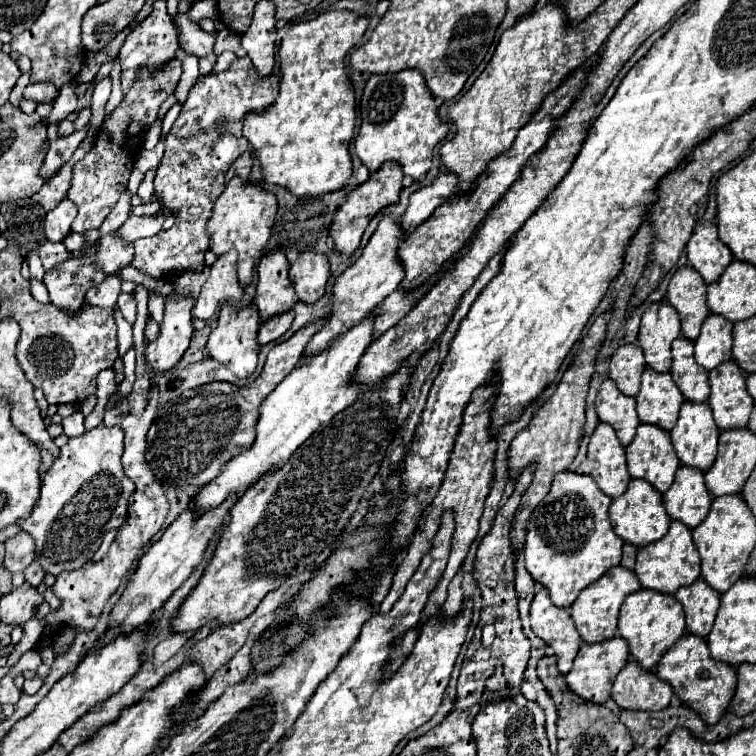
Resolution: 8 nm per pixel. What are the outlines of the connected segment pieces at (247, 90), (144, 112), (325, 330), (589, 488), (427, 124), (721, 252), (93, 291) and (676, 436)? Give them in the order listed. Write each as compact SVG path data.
M248 56L236 58L224 72L200 76L196 80L188 100L182 104L180 116L166 136L166 152L154 178L154 190L162 206L176 212L176 222L170 230L134 242L134 268L154 278L164 278L172 268L202 268L202 254L210 248L206 220L214 210L214 202L226 188L224 176L228 168L248 150L248 140L242 136L242 120L250 110L262 112L276 98L278 88L278 76L262 76Z
M174 58L162 72L150 74L148 68L140 68L138 72L138 84L126 94L122 104L104 120L104 124L98 130L98 142L88 152L88 156L74 164L72 168L72 182L68 188L68 198L78 206L78 216L72 222L72 230L82 234L90 228L100 228L104 218L112 212L118 198L126 192L126 184L136 160L136 154L140 152L142 138L154 124L160 104L174 94L176 84L182 74L182 62Z
M390 216L382 218L378 230L370 238L368 246L362 252L362 256L352 264L352 268L344 270L336 278L336 282L332 286L332 310L328 312L322 330L318 330L312 336L312 340L306 344L304 358L316 356L318 352L326 350L326 346L332 340L336 340L338 336L342 336L344 332L348 332L352 326L356 326L358 322L362 322L366 316L370 316L370 312L380 302L384 302L384 298L388 294L392 294L400 286L400 282L404 278L404 268L400 266L396 252L398 252L398 244L402 242L402 238L404 238L402 228L398 224L394 224Z
M560 472L552 482L552 490L532 512L524 546L524 566L548 590L558 608L572 606L586 586L620 564L624 542L614 534L608 520L610 504L612 498L600 492L592 476Z
M408 68L394 74L370 76L360 100L360 132L354 150L370 172L376 172L384 162L396 160L404 166L404 174L422 182L432 162L436 144L450 132L450 126L438 116L438 102L428 92L424 74Z
M700 220L694 228L694 236L690 238L688 246L688 262L698 274L704 278L706 284L712 284L722 276L726 266L734 260L730 248L722 244L718 238L718 228L714 222Z
M120 270L106 276L106 280L100 286L94 286L86 292L86 304L88 306L100 306L100 308L114 308L116 306L116 298L120 294L120 286L122 286L122 278L120 278Z
M684 402L670 436L682 466L706 472L714 464L720 432L714 424L714 418L710 416L710 406L706 402Z

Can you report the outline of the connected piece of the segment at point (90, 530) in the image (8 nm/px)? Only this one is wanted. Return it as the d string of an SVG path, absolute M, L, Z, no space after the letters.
M104 424L74 440L68 440L68 444L60 448L60 458L44 474L38 506L34 508L30 518L18 522L20 528L36 540L36 558L40 560L40 564L48 574L60 574L64 570L82 568L100 548L104 534L108 530L120 528L126 522L126 508L128 508L128 498L134 492L134 482L124 474L122 454L124 454L122 428L120 426L108 428Z

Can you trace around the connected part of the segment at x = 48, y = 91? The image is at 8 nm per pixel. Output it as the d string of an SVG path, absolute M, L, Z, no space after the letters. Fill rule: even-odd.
M40 82L40 84L28 84L24 88L24 98L34 100L34 102L54 102L56 98L56 86L50 82Z

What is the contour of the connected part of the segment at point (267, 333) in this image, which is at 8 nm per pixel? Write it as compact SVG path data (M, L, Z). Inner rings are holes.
M288 310L288 312L282 312L282 314L272 316L270 320L262 322L260 332L258 332L258 344L264 346L268 342L278 340L292 326L292 320L294 320L294 310Z

